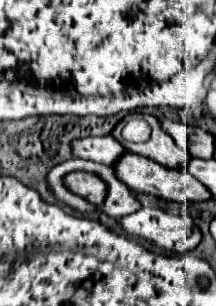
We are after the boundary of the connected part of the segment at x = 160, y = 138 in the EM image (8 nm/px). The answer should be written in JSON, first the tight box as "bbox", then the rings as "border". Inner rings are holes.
{"bbox":[111,113,191,169],"border":[[[129,113],[125,119],[121,119],[121,121],[115,125],[115,129],[111,131],[111,135],[113,135],[127,151],[137,153],[137,155],[143,155],[143,157],[147,157],[147,159],[153,159],[153,161],[157,161],[157,163],[163,165],[163,167],[173,167],[173,169],[177,169],[181,163],[185,163],[185,161],[191,159],[187,151],[179,149],[179,147],[173,143],[173,139],[161,129],[159,121],[157,121],[153,115]],[[135,117],[145,119],[145,121],[151,125],[151,139],[145,141],[145,143],[131,143],[131,141],[125,141],[125,139],[121,137],[121,129],[127,125],[127,121],[131,121],[131,119],[135,119]]]}

